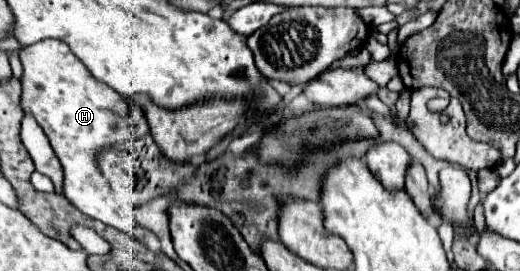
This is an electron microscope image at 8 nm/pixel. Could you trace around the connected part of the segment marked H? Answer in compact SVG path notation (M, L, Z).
M44 39L36 45L22 47L20 61L24 69L20 107L38 121L62 163L64 197L84 215L132 235L136 221L134 217L118 217L118 205L110 181L98 167L98 157L112 145L144 137L150 131L144 111L130 105L112 87L96 81L64 41Z

